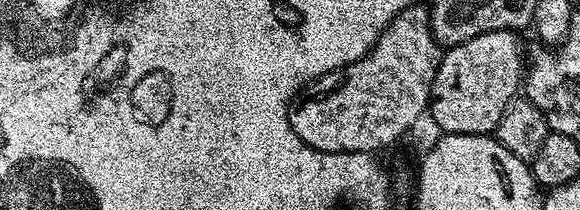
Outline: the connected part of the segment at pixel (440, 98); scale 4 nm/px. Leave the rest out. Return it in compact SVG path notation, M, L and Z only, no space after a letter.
M488 32L455 45L442 55L429 91L428 119L433 119L448 134L493 134L507 106L523 84L523 56L518 33Z

